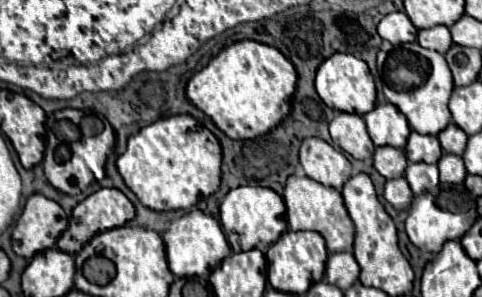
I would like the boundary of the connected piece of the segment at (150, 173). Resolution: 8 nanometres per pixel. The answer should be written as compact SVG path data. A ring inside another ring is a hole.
M190 115L166 117L140 129L128 139L128 149L116 161L126 187L154 211L186 209L214 195L220 187L220 163L218 139Z

